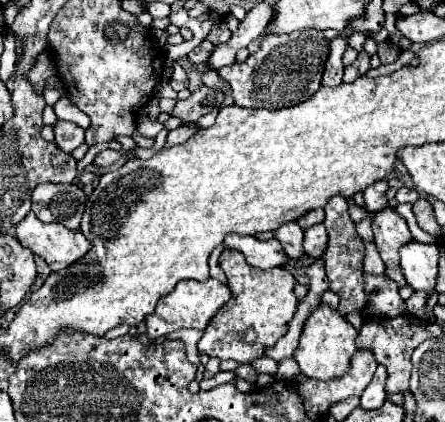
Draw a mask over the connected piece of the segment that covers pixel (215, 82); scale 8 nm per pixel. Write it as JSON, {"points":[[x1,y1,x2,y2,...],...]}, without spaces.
{"points":[[211,68,201,76,201,79,204,85,209,88,220,89,223,92,226,92,230,88,226,81,217,76,217,71,211,70]]}

